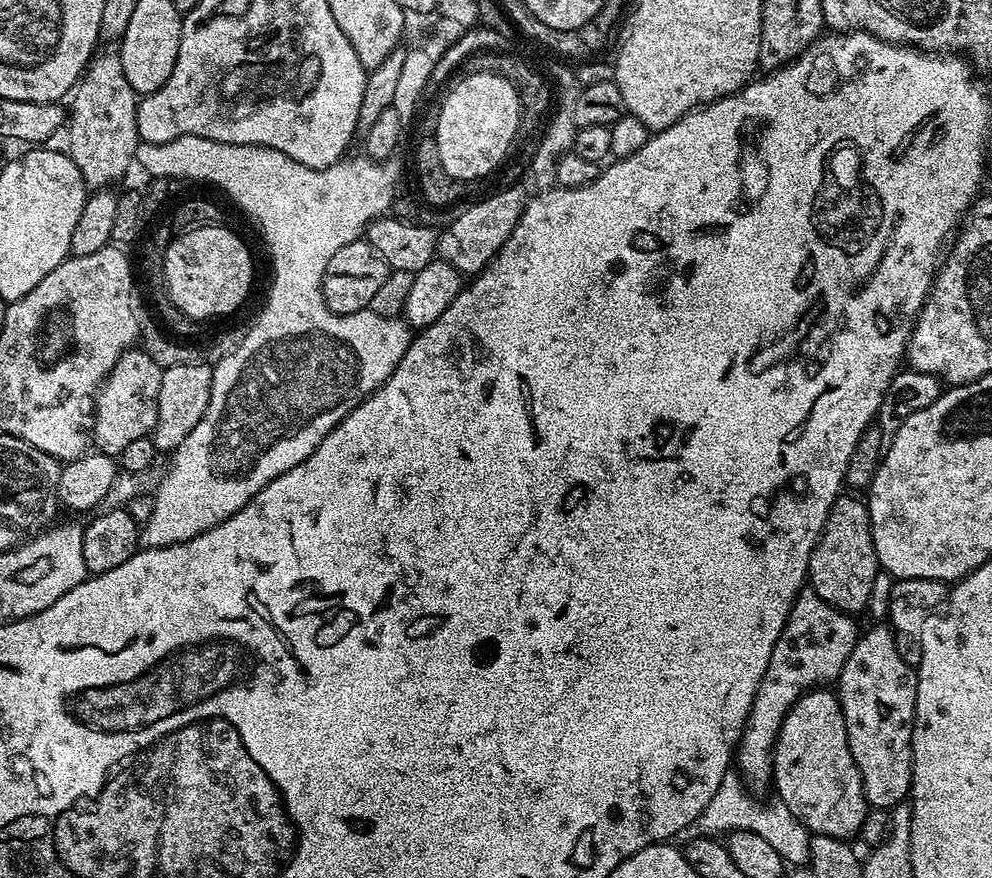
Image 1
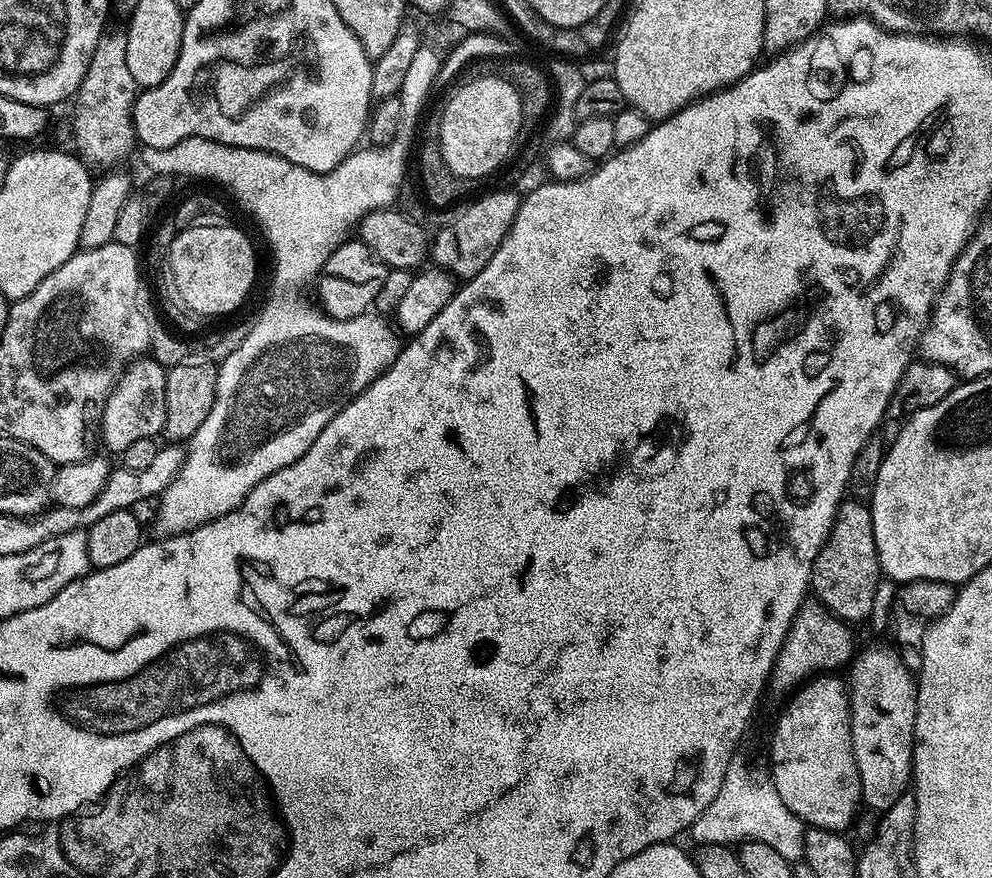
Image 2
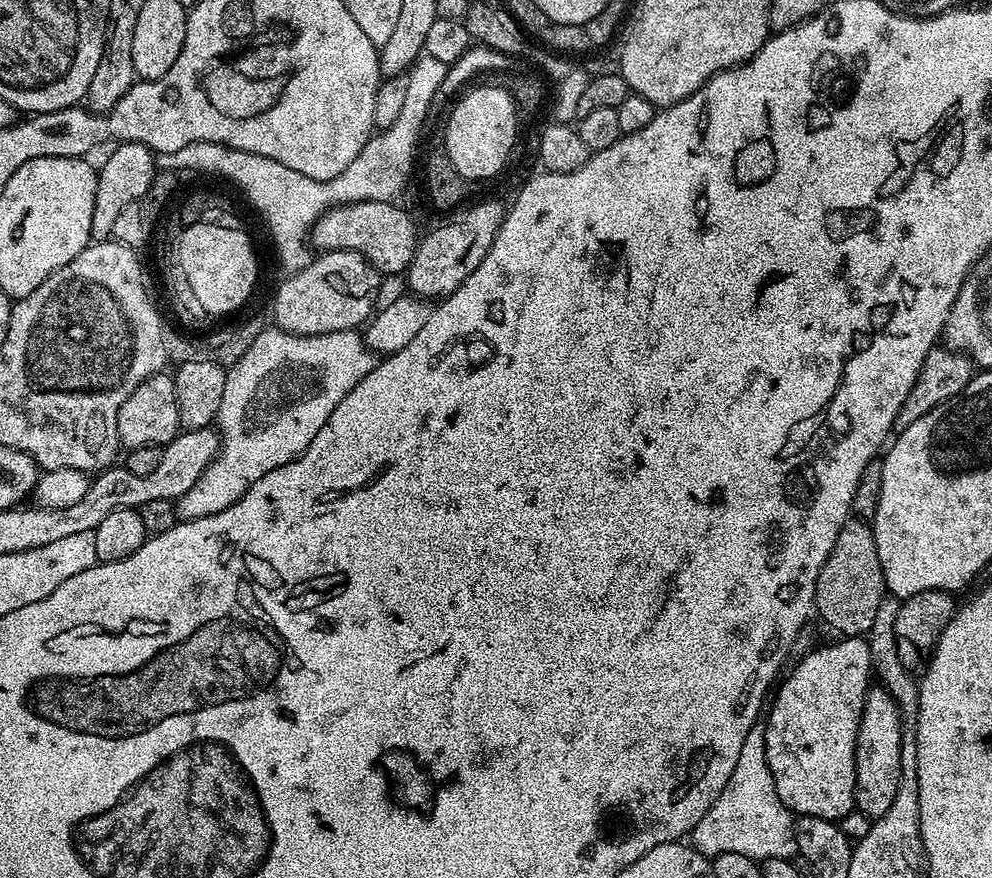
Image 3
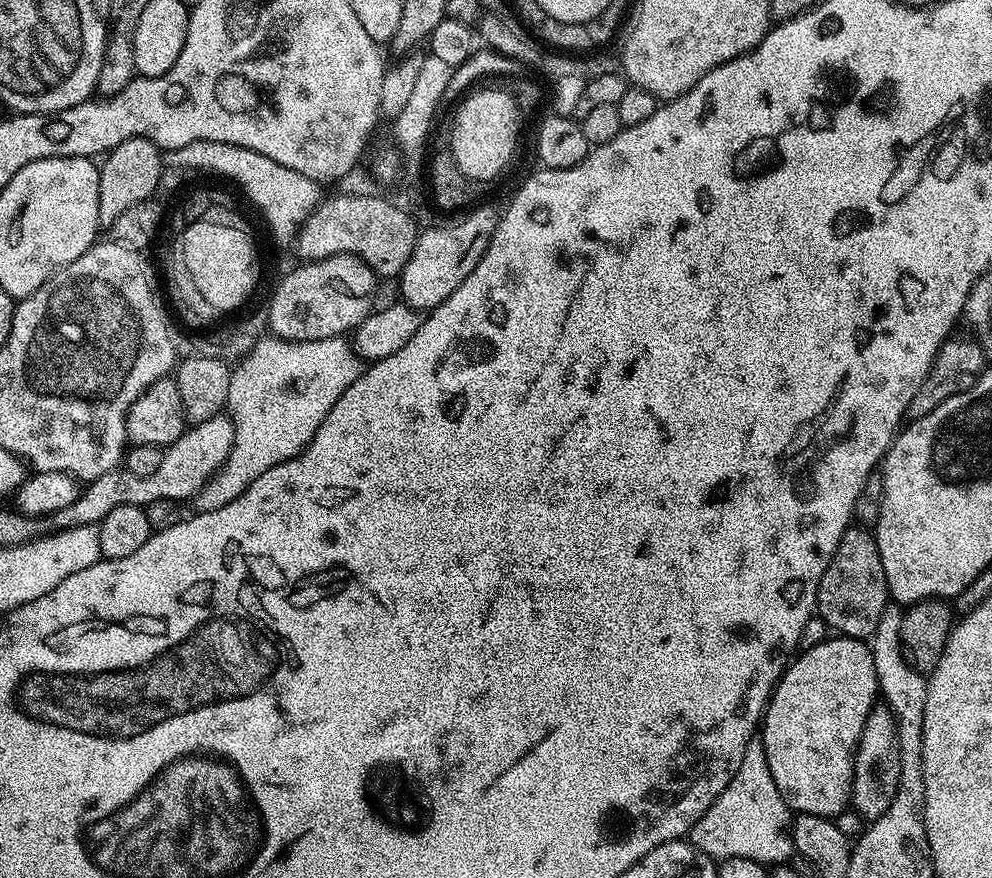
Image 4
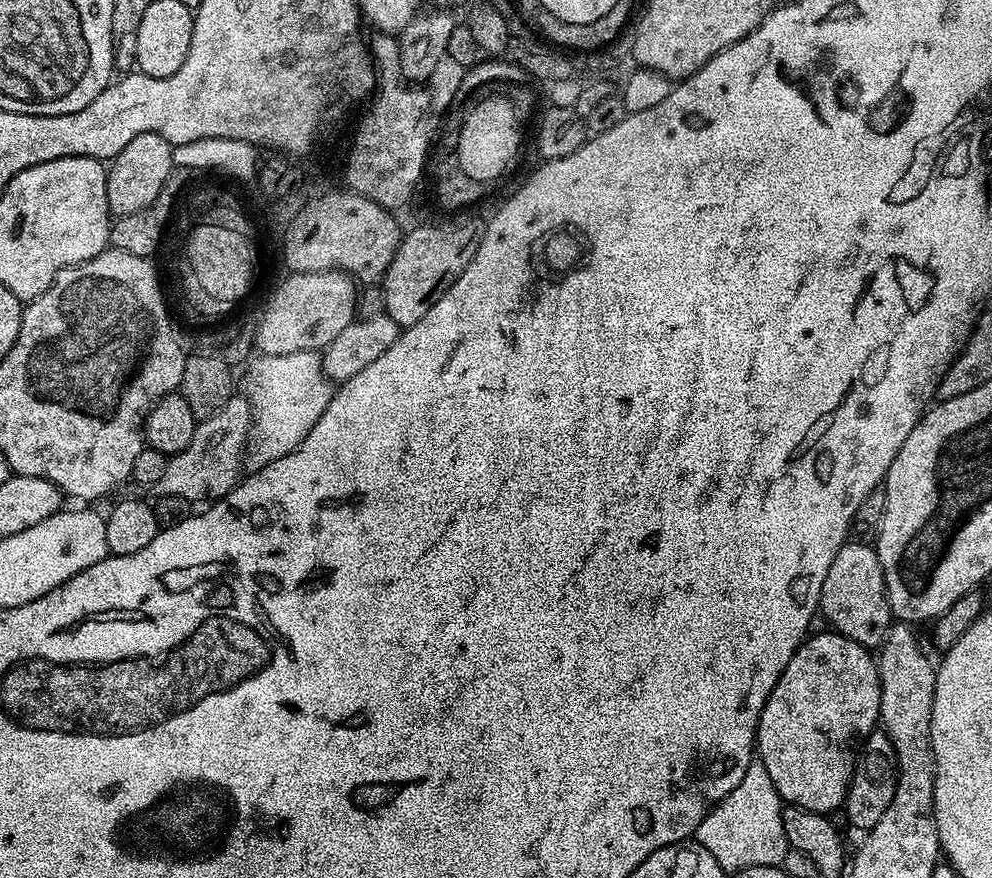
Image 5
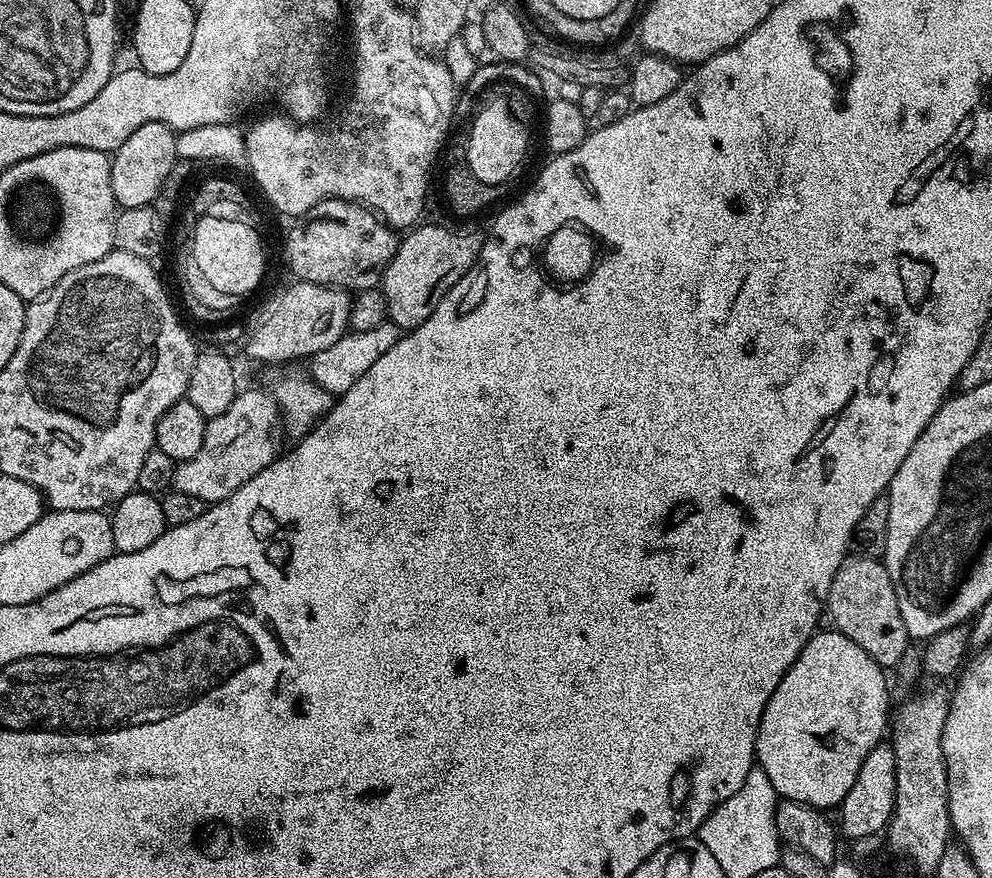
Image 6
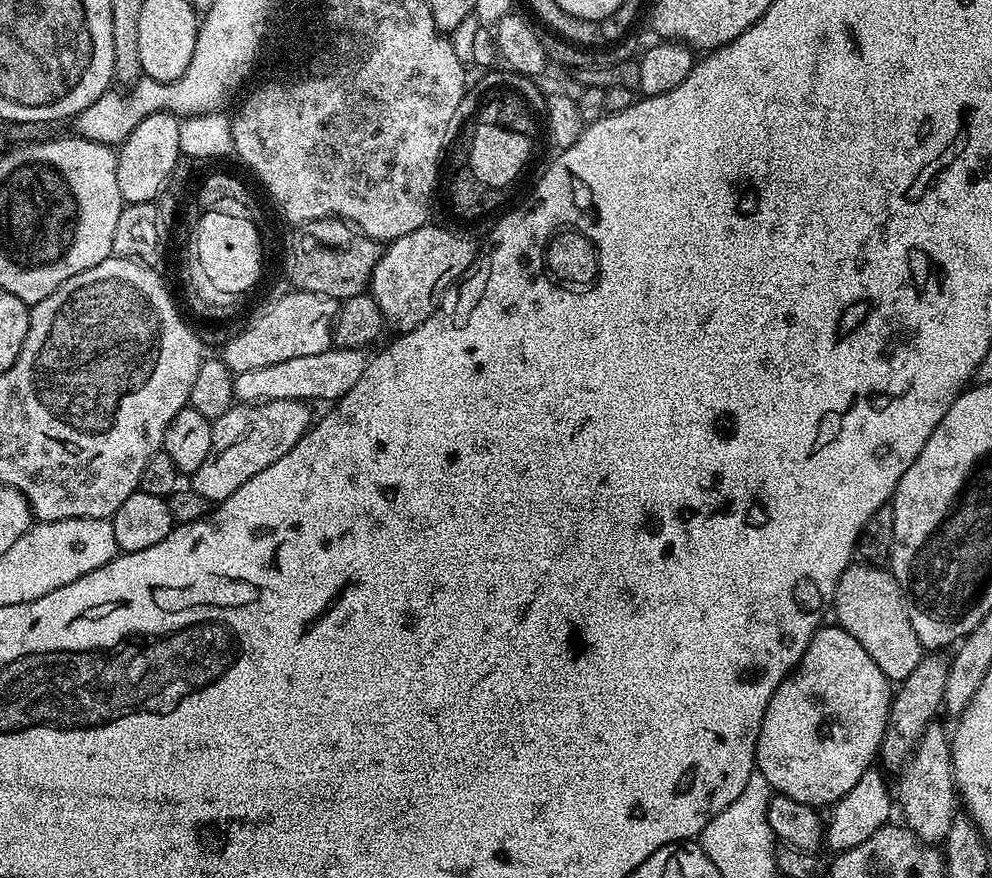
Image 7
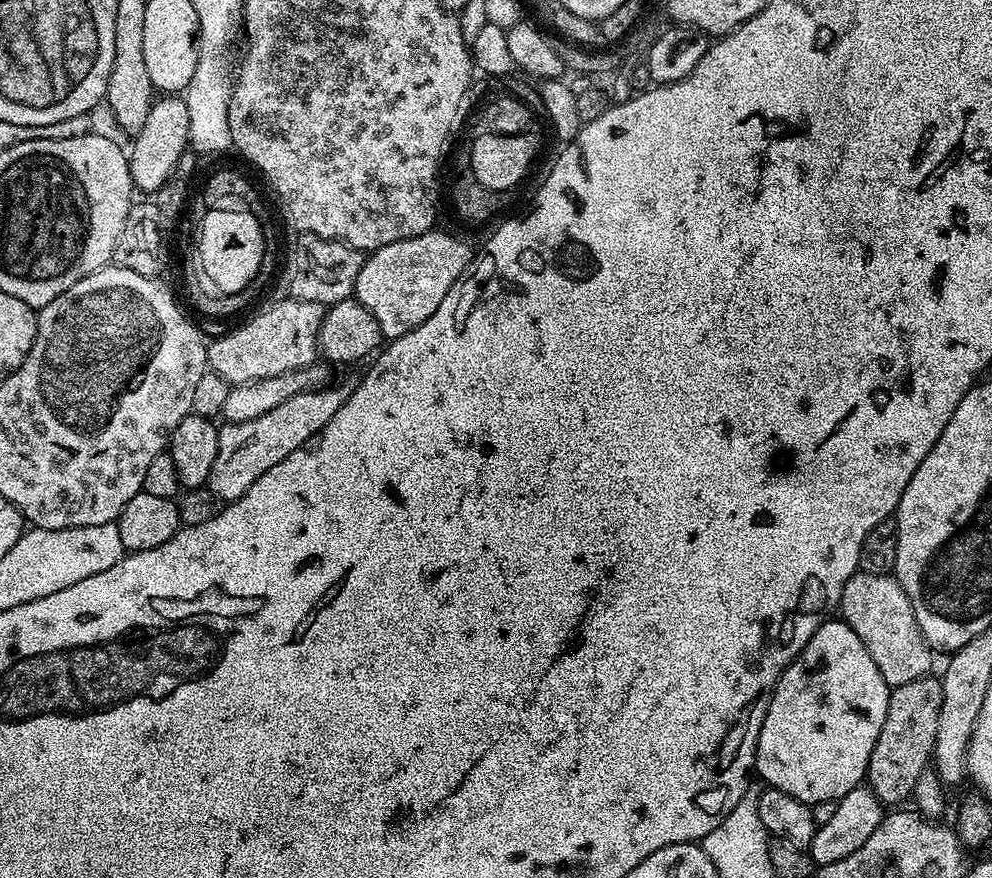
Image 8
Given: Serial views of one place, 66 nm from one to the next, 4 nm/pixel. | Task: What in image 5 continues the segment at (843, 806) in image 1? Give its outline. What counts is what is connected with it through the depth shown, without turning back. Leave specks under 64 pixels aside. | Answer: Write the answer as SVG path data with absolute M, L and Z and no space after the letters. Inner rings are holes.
M835 630L827 631L820 632L817 636L815 634L809 635L794 654L794 658L790 658L786 670L782 670L782 678L778 678L778 682L774 686L770 698L765 702L760 715L760 721L756 727L755 751L758 753L760 761L766 766L766 771L770 773L770 779L774 781L774 790L778 790L780 799L785 805L831 814L843 805L852 783L852 771L856 769L856 757L864 741L877 727L880 719L880 670L869 649L863 648L858 642L840 635Z

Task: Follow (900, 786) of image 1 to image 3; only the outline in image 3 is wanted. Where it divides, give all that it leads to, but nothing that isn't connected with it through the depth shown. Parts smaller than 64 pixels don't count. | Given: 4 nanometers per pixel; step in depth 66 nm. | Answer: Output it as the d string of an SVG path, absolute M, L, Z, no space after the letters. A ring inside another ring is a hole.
M883 686L869 687L856 739L856 808L862 814L875 818L886 814L893 804L902 770L904 730L900 708L892 695Z

